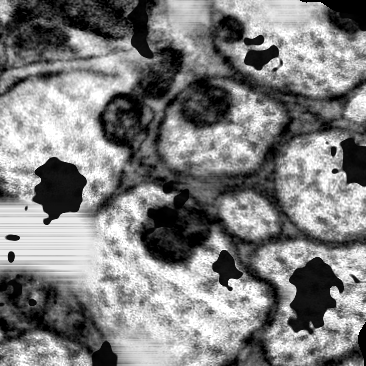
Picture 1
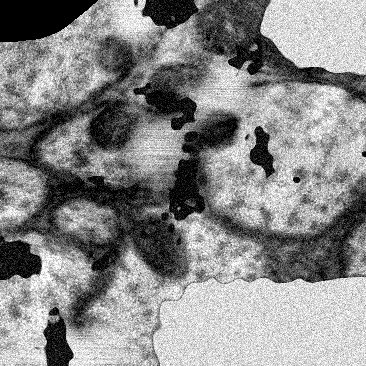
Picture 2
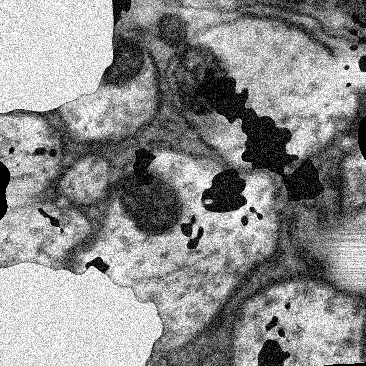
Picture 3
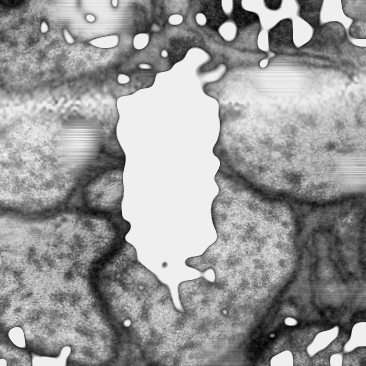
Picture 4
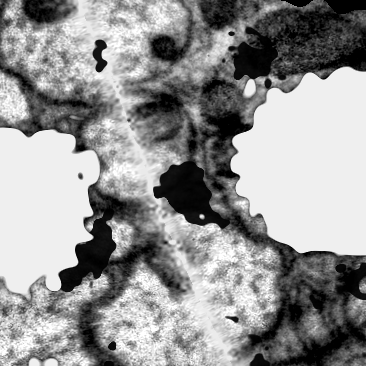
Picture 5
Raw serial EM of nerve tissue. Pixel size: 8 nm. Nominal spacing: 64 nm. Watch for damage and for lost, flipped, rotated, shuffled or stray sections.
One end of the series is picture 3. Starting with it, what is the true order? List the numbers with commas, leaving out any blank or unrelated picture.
3, 5, 1, 4, 2

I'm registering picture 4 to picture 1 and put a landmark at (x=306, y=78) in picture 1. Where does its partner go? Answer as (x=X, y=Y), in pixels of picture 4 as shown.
(x=43, y=65)

